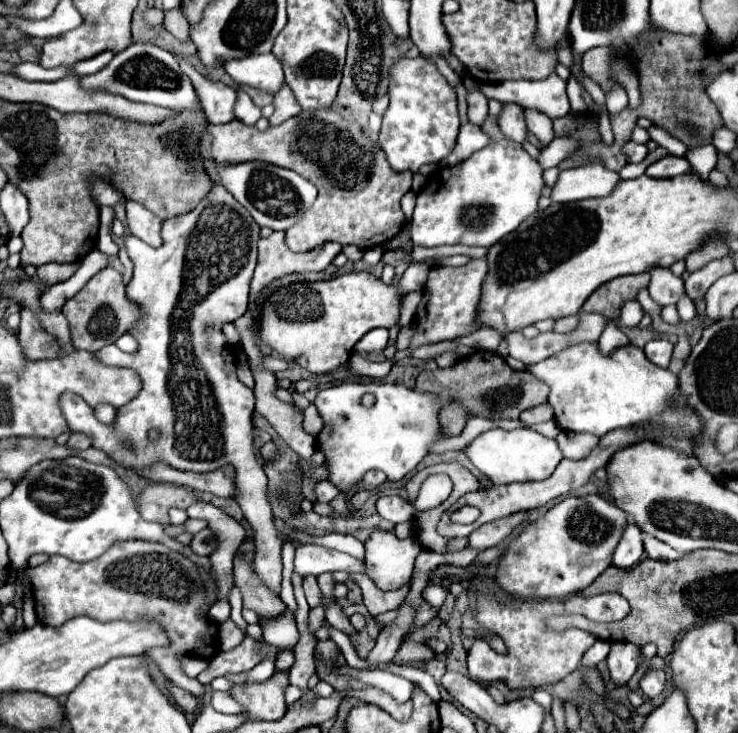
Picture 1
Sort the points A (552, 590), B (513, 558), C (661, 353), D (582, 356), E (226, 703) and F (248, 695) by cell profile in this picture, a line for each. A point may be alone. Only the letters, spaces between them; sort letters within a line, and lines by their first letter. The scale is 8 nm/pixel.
A B
C
D
E
F

